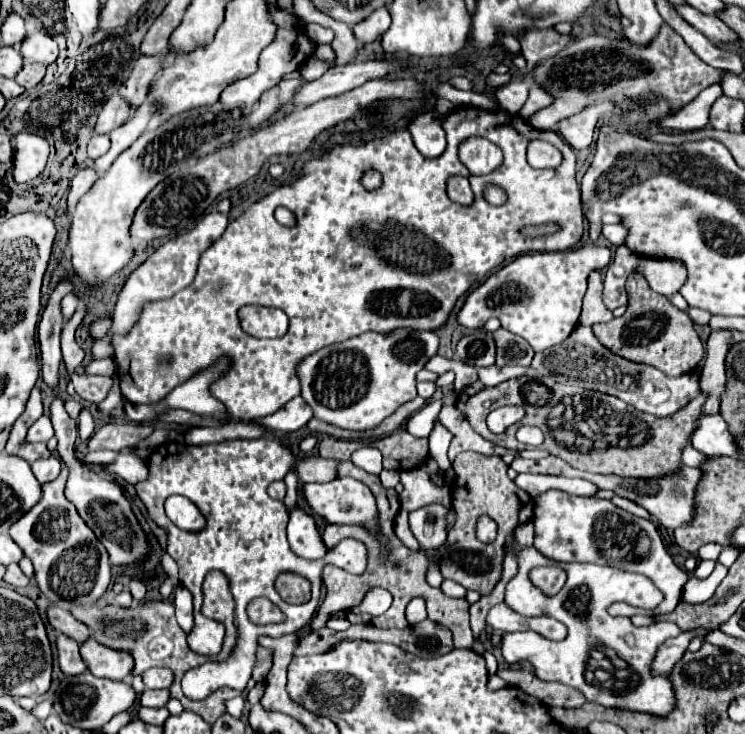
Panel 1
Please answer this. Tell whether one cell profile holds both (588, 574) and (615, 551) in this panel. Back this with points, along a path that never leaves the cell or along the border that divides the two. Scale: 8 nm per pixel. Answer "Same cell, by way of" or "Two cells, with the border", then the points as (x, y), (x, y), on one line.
Two cells, with the border (539, 551), (542, 555), (554, 561), (593, 563), (612, 566), (613, 568), (630, 573), (642, 574), (657, 587)

